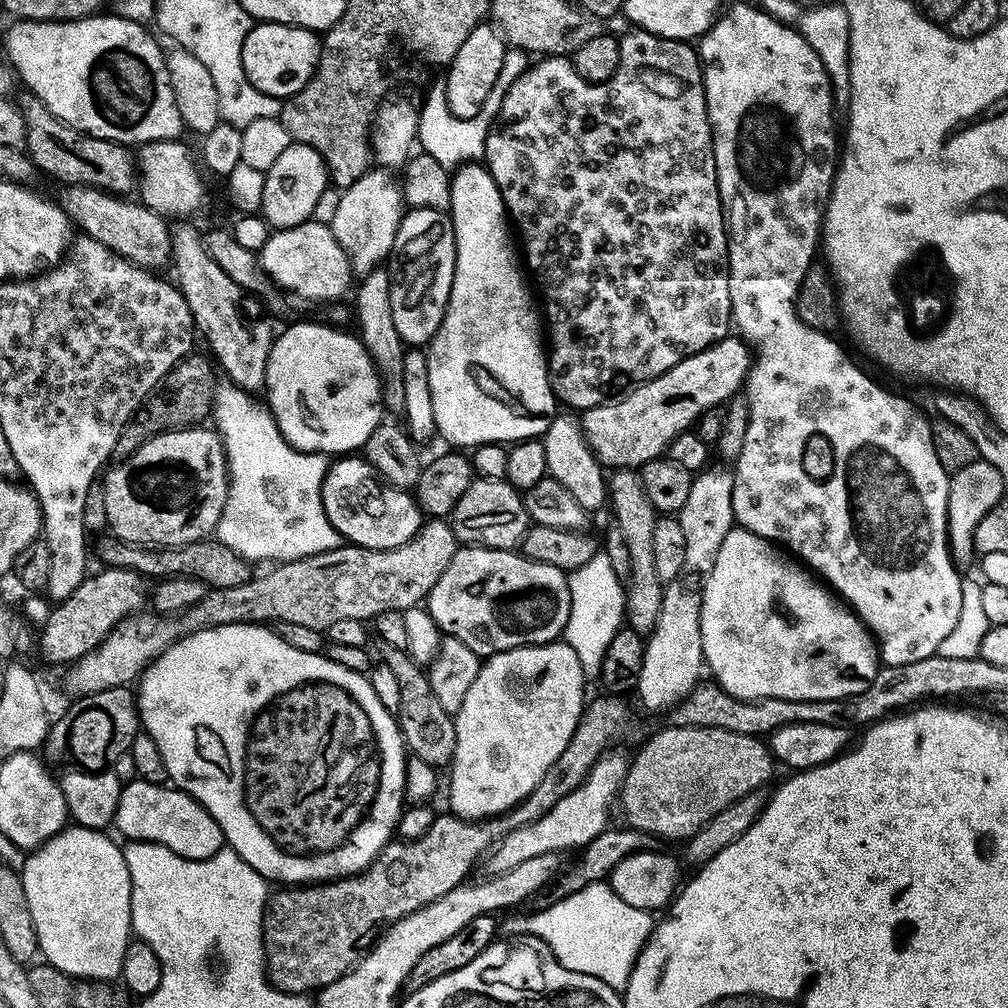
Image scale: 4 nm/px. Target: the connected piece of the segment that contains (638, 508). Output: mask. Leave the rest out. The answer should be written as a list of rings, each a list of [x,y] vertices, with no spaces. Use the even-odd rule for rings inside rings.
[[[622,468],[613,471],[607,477],[608,481],[608,499],[607,503],[612,504],[612,516],[614,526],[622,530],[622,542],[626,542],[626,550],[630,553],[630,578],[626,581],[626,624],[633,628],[635,632],[641,634],[650,634],[656,629],[658,614],[662,610],[662,598],[664,597],[665,581],[658,578],[658,570],[654,570],[654,526],[658,519],[656,508],[646,498],[646,490],[640,481],[639,471]]]

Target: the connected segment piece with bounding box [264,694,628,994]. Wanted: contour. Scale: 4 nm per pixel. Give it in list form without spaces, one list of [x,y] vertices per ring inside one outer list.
[[[600,694],[597,700],[589,699],[587,701],[584,713],[580,716],[578,726],[574,730],[574,734],[570,738],[570,742],[566,746],[566,750],[562,750],[562,754],[554,762],[554,766],[550,766],[550,770],[546,770],[546,774],[542,778],[542,782],[538,782],[538,786],[534,786],[534,790],[530,790],[528,797],[524,799],[521,804],[517,804],[515,808],[504,813],[503,816],[497,816],[495,818],[489,818],[482,821],[475,820],[461,820],[459,816],[455,814],[443,814],[437,815],[435,822],[432,824],[432,829],[427,832],[425,836],[419,836],[417,840],[407,841],[403,838],[393,839],[385,848],[383,848],[378,854],[378,858],[375,862],[366,869],[365,872],[359,872],[357,876],[347,876],[341,880],[329,880],[322,884],[305,884],[303,886],[284,886],[279,890],[280,892],[273,891],[269,895],[268,903],[264,905],[264,967],[266,969],[266,975],[268,983],[276,989],[277,992],[287,992],[289,994],[312,994],[321,988],[330,986],[330,982],[338,982],[338,978],[342,978],[346,975],[355,964],[359,964],[364,953],[380,939],[382,933],[389,928],[394,922],[398,922],[406,914],[414,914],[414,910],[419,908],[425,908],[430,902],[434,902],[438,898],[442,898],[446,894],[450,894],[450,890],[454,890],[462,883],[465,883],[469,879],[468,876],[472,872],[472,867],[476,863],[481,863],[482,857],[495,845],[497,842],[504,839],[505,834],[512,832],[516,828],[521,828],[527,824],[533,824],[538,822],[538,818],[542,818],[542,814],[547,814],[554,805],[556,805],[561,798],[566,798],[566,794],[570,794],[570,790],[574,790],[586,779],[590,774],[590,770],[595,764],[600,761],[601,756],[605,755],[609,751],[610,745],[608,743],[611,740],[620,740],[628,732],[628,708],[623,704],[621,697],[616,694]]]

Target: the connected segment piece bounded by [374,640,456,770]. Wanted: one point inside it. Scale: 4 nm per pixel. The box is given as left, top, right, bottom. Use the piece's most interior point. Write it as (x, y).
(429, 732)

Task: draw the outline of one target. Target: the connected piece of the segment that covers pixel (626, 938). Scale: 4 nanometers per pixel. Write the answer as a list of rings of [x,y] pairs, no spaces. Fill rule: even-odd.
[[[587,891],[557,899],[557,904],[536,912],[524,920],[524,928],[532,936],[548,943],[551,955],[566,970],[598,978],[606,986],[623,990],[628,985],[636,959],[644,949],[654,927],[653,913],[626,906],[622,898],[588,896]]]

